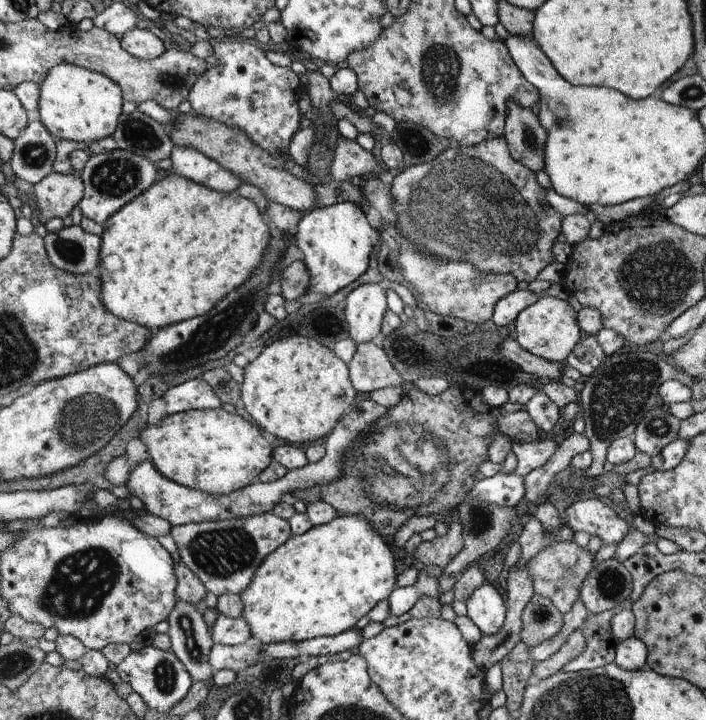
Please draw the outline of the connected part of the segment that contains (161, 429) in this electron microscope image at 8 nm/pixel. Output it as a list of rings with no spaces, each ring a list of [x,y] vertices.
[[[190,409],[181,413],[166,416],[157,423],[150,423],[142,428],[139,439],[144,443],[150,454],[150,462],[166,478],[178,484],[206,491],[210,494],[230,494],[243,486],[257,481],[258,473],[270,464],[272,448],[266,438],[258,432],[256,426],[246,422],[237,413],[227,413],[225,409]]]

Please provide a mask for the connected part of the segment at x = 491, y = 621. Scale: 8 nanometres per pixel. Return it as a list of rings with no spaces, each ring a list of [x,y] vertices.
[[[488,582],[479,586],[465,601],[467,616],[484,635],[493,635],[505,621],[507,607],[500,592]]]

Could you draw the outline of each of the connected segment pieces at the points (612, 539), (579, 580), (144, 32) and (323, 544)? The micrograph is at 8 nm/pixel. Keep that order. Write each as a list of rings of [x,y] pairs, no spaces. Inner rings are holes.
[[[587,499],[572,504],[566,510],[566,520],[568,520],[569,528],[574,532],[584,530],[591,536],[600,536],[603,544],[617,544],[627,536],[630,526],[629,522],[624,522],[610,506],[601,502],[600,499]]]
[[[556,541],[548,548],[540,551],[533,559],[527,561],[531,577],[533,578],[534,592],[549,598],[553,605],[564,616],[579,599],[579,590],[592,567],[595,554],[587,547],[579,546],[576,541]]]
[[[134,27],[119,36],[121,45],[135,57],[152,60],[164,54],[164,44],[148,29]]]
[[[360,515],[337,516],[332,522],[313,526],[304,534],[291,535],[289,540],[285,542],[286,546],[282,546],[282,550],[274,550],[273,553],[269,554],[270,558],[265,558],[266,562],[262,561],[262,570],[258,570],[258,574],[254,573],[254,582],[250,581],[250,584],[239,594],[243,604],[241,616],[249,623],[252,631],[252,642],[258,642],[261,645],[271,645],[274,642],[305,641],[314,637],[334,636],[350,627],[354,627],[356,622],[374,609],[378,602],[388,599],[390,593],[396,587],[397,575],[394,571],[394,557],[385,540]]]

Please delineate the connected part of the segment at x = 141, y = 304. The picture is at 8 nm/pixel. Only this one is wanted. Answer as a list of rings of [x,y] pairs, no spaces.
[[[169,172],[164,180],[157,182],[153,187],[145,190],[140,197],[130,201],[124,208],[117,210],[103,224],[100,262],[97,269],[101,277],[100,295],[102,304],[112,314],[117,315],[118,318],[138,323],[151,332],[155,328],[161,329],[162,327],[209,313],[230,291],[237,289],[243,282],[246,282],[246,279],[253,273],[253,270],[259,267],[262,257],[265,256],[265,250],[268,249],[270,237],[272,236],[270,235],[269,228],[262,221],[262,214],[260,214],[260,210],[256,207],[256,203],[240,196],[238,190],[231,193],[221,193],[198,184],[193,180]]]

